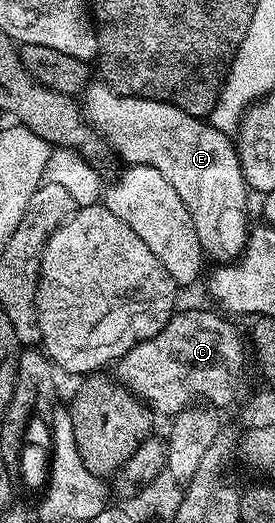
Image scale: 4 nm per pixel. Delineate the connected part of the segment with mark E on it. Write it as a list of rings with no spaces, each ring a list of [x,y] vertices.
[[[98,80],[87,85],[80,105],[87,122],[98,131],[105,145],[123,158],[123,163],[156,168],[176,188],[176,196],[190,210],[203,251],[209,257],[211,254],[215,263],[229,264],[242,255],[252,221],[246,215],[248,187],[231,135],[172,104],[124,96]]]

